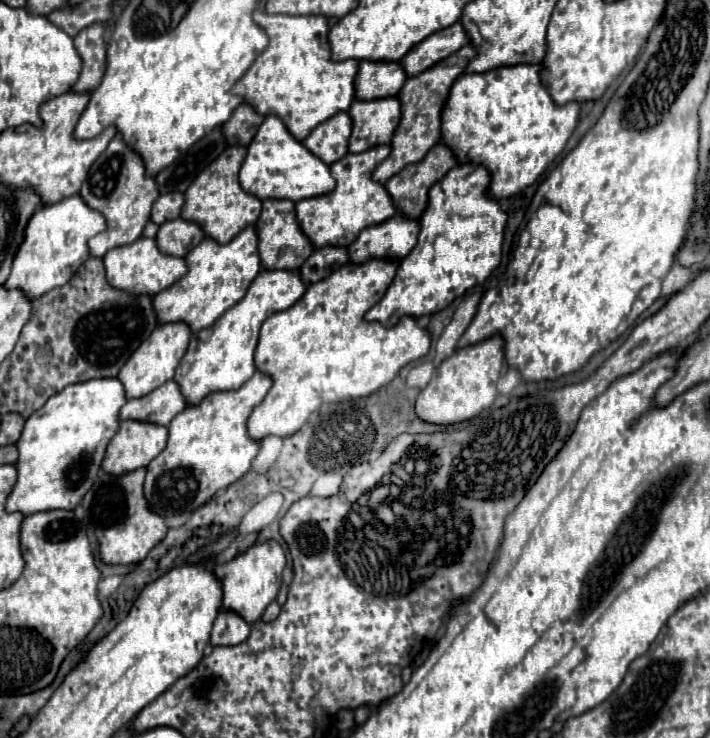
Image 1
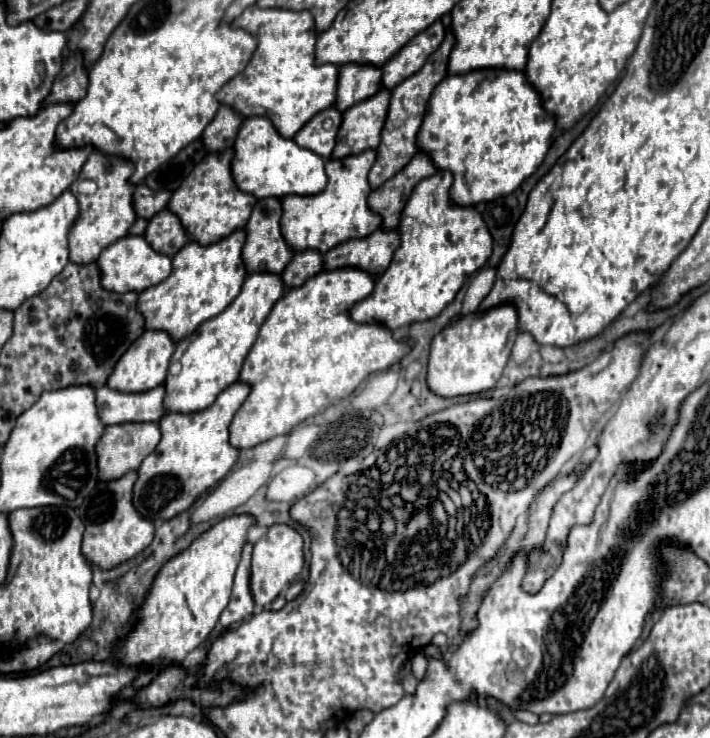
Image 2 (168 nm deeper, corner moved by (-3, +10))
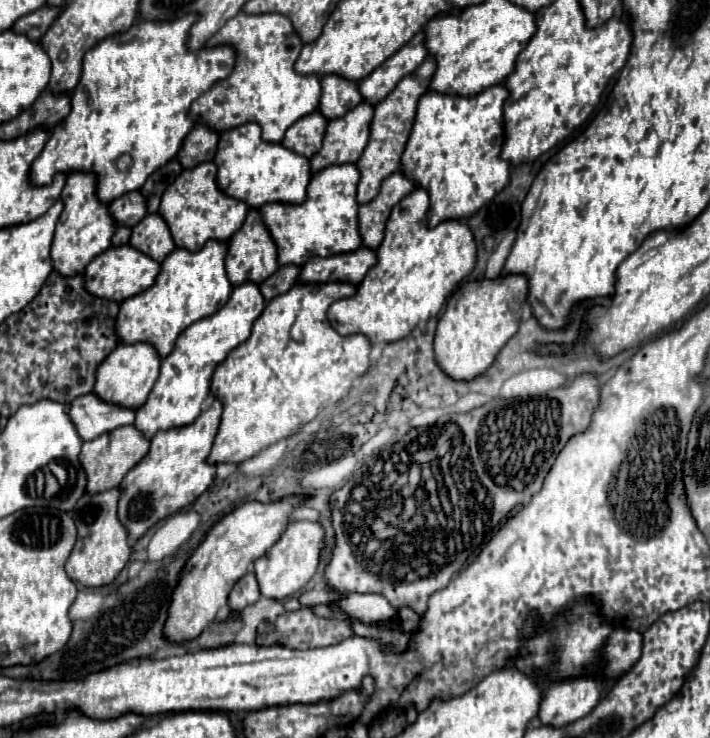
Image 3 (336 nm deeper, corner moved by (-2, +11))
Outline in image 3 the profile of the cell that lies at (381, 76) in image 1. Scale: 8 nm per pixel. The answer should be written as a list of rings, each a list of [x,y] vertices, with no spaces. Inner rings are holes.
[[[324,76],[320,80],[322,94],[318,102],[318,110],[324,114],[326,120],[334,120],[344,116],[348,110],[352,110],[356,104],[362,102],[362,96],[358,92],[358,84],[348,82],[340,76]]]

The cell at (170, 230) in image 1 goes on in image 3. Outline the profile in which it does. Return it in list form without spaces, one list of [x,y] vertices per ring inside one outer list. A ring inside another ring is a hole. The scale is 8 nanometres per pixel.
[[[146,214],[136,226],[132,226],[128,244],[156,262],[162,262],[174,250],[170,230],[158,214]]]

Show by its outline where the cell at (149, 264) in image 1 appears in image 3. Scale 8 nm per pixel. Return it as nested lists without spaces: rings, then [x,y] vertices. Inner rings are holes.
[[[128,244],[118,248],[108,248],[104,254],[96,256],[84,270],[84,288],[98,298],[122,302],[130,296],[140,294],[142,290],[150,288],[156,280],[156,274],[160,272],[160,264],[156,260],[150,260],[150,256],[138,252],[136,248],[130,248]]]

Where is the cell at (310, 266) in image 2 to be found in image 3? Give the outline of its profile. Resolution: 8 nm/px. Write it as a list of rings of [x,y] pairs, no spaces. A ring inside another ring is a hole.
[[[280,266],[268,280],[264,280],[258,288],[264,296],[264,300],[272,300],[274,296],[280,296],[284,292],[288,292],[292,288],[292,284],[296,284],[300,274],[298,266]]]

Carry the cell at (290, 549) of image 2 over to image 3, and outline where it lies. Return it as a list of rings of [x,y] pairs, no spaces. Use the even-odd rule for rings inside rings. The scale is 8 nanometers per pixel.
[[[310,520],[292,522],[284,530],[282,538],[262,558],[254,562],[254,574],[258,578],[262,596],[282,600],[304,588],[306,582],[316,574],[316,568],[320,564],[320,554],[324,550],[324,540],[326,534],[320,522],[310,522]]]

